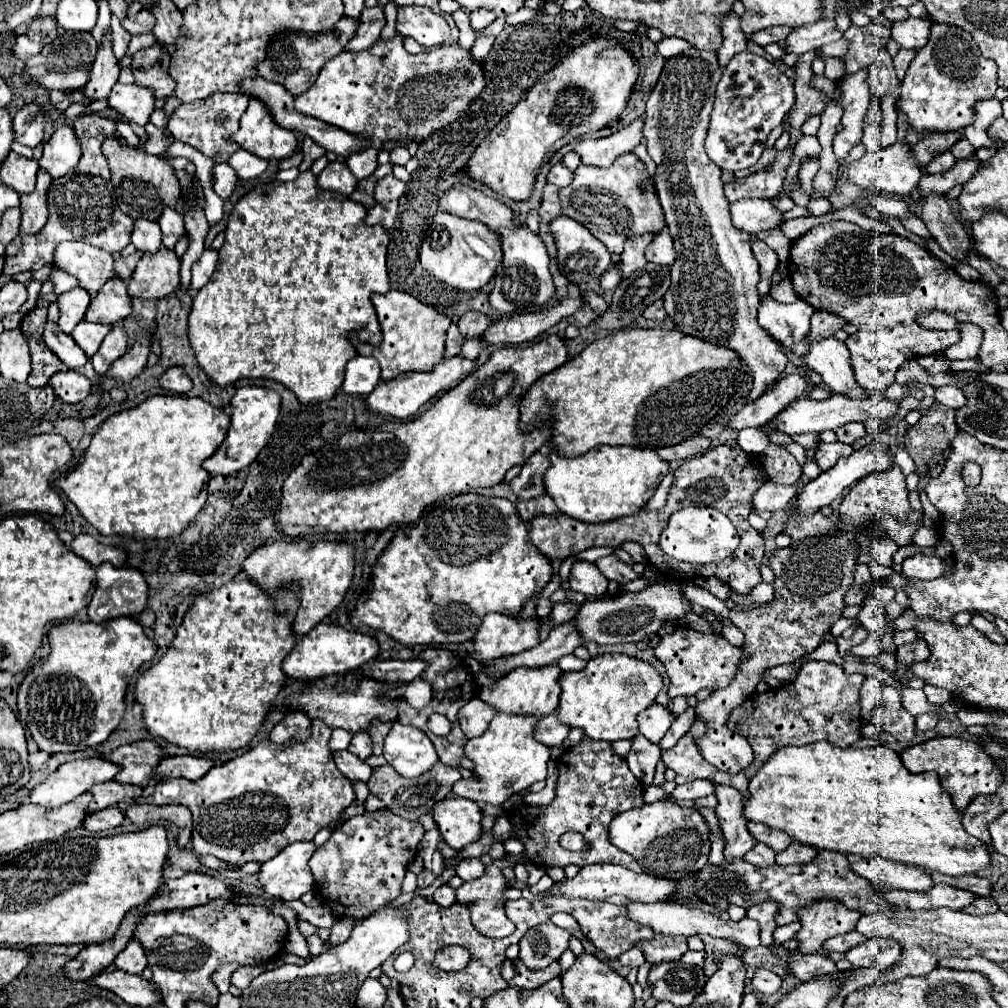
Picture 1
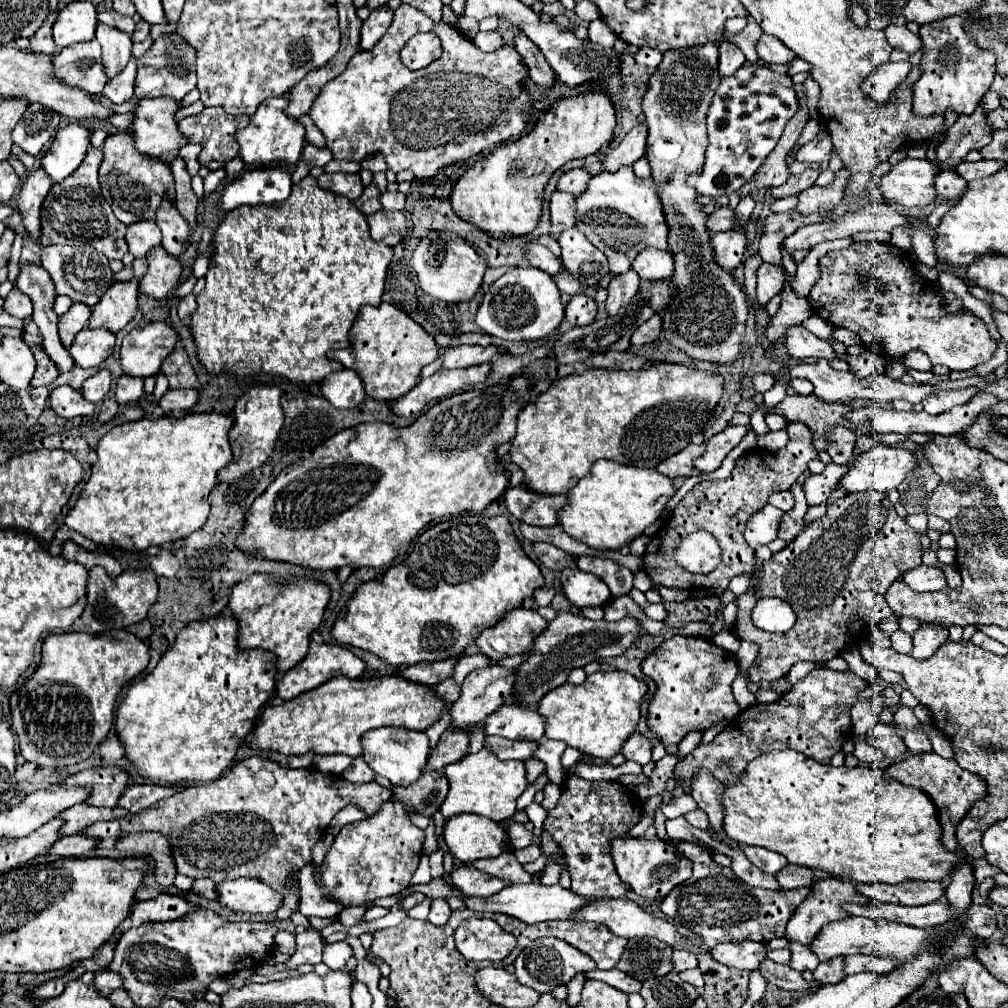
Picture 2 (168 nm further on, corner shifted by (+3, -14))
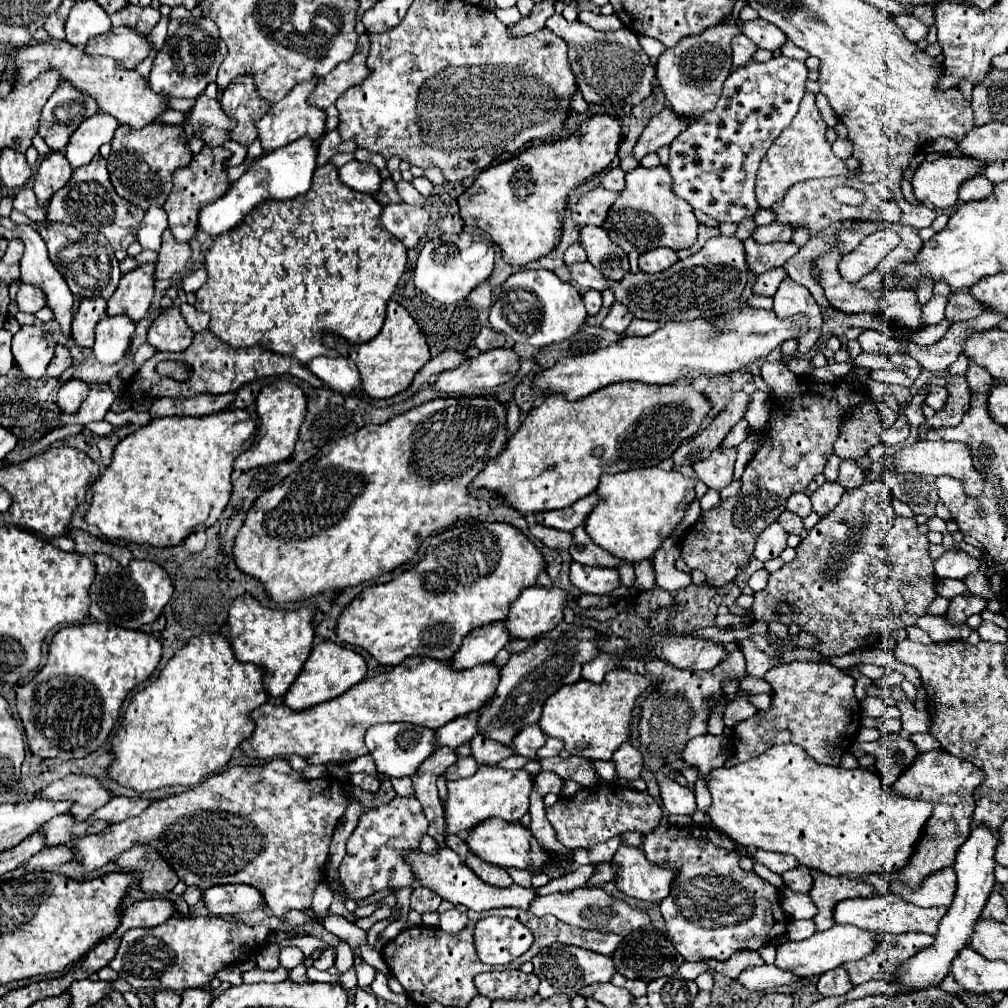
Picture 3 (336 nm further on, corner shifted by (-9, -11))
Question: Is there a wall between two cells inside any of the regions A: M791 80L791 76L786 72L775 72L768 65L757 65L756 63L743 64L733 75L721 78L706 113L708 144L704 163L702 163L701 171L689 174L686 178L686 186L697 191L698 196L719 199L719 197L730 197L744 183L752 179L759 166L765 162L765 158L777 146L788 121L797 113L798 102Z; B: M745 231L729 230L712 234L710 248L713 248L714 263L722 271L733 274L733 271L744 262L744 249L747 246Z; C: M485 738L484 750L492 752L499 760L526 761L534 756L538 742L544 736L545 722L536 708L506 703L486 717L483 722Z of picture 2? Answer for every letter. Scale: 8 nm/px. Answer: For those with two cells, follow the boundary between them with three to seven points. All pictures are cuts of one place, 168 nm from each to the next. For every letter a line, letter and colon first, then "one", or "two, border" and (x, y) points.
A: one
B: one
C: two, border (486, 734), (500, 735), (512, 740), (519, 739), (521, 741), (537, 742)

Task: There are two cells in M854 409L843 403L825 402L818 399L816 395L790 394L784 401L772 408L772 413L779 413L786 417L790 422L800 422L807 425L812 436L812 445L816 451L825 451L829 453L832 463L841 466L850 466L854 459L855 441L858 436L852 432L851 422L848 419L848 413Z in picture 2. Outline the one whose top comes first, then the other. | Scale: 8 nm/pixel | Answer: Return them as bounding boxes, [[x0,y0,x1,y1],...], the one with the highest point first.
[[772,394,854,451],[827,427,858,466]]

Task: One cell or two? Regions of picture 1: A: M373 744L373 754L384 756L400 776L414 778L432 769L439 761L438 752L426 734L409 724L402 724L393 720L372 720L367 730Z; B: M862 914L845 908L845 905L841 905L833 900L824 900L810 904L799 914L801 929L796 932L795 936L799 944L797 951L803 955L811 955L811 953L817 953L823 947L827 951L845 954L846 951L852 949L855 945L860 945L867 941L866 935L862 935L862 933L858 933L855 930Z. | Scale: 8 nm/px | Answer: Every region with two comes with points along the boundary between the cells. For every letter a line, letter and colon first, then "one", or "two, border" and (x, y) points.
A: two, border (394, 721), (383, 738), (383, 755)
B: two, border (855, 930), (831, 936), (823, 946)

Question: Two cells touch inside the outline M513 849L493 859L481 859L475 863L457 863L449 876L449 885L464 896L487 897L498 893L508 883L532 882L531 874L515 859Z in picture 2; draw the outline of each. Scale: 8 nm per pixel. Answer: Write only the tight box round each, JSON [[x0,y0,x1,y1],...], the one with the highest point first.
[[470,849,532,884],[449,863,508,897]]

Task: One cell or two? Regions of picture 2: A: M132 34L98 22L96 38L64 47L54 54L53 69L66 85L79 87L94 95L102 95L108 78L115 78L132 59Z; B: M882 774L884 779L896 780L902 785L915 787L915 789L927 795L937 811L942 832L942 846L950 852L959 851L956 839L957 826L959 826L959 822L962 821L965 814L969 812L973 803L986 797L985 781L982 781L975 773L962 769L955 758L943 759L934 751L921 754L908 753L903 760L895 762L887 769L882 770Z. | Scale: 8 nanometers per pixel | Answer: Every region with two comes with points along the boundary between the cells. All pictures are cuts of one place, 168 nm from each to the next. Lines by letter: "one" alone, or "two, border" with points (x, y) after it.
A: two, border (96, 38), (100, 44), (104, 73), (108, 77)
B: one

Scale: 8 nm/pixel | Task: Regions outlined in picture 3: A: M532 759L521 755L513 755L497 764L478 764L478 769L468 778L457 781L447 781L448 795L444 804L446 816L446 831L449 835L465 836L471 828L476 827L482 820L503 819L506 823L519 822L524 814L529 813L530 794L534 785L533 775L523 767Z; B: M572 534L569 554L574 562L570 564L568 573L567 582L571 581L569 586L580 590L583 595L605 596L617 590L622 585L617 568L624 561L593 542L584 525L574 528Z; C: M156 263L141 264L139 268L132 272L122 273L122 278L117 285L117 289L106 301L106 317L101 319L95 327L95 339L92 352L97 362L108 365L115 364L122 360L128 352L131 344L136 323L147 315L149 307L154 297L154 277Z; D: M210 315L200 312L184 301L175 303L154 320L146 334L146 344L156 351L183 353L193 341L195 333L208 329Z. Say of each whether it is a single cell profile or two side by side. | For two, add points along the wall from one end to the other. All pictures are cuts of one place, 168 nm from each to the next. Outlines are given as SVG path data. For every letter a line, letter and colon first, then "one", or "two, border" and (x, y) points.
A: two, border (496, 764), (506, 769), (522, 769)
B: two, border (574, 561), (585, 565), (616, 568)
C: two, border (106, 316), (122, 314), (128, 316), (135, 323)
D: two, border (178, 304), (177, 307), (180, 314), (194, 333)

